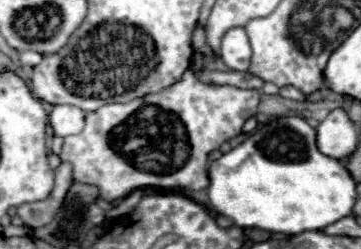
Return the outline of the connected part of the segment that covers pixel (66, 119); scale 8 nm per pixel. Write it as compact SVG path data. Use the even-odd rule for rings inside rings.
M53 106L49 114L49 124L53 126L55 136L71 136L83 130L85 112L77 106Z

